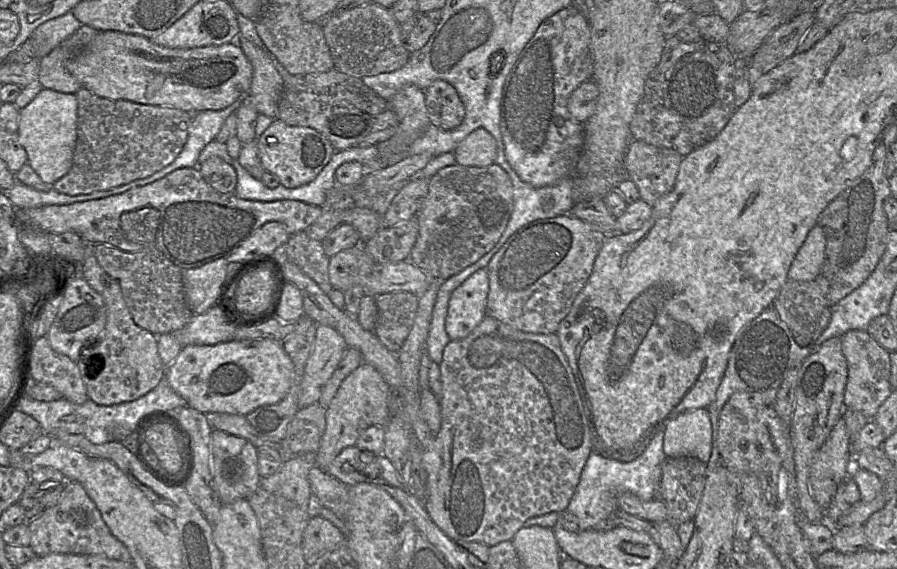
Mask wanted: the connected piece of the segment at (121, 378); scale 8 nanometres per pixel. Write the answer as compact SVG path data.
M85 243L85 257L78 272L102 296L106 305L106 325L100 339L81 350L76 364L88 397L98 405L111 406L136 400L155 388L165 376L165 366L158 353L158 336L134 322L119 282L99 265L94 245Z

